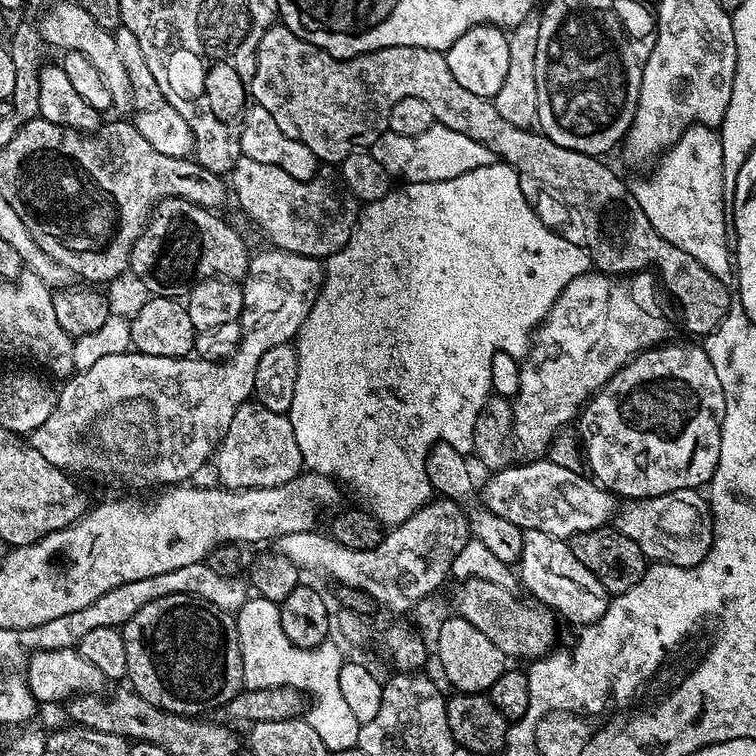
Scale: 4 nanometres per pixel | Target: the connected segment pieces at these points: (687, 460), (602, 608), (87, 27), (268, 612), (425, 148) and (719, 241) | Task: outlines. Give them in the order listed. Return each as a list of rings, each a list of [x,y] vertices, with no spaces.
[[[665,342],[655,348],[648,348],[624,364],[612,378],[596,391],[595,396],[584,405],[579,417],[580,432],[578,439],[583,447],[586,457],[586,468],[591,479],[595,480],[602,488],[620,498],[643,498],[645,496],[661,496],[674,490],[686,490],[694,488],[703,489],[712,479],[714,470],[718,466],[718,452],[720,451],[720,427],[724,417],[724,399],[722,398],[722,382],[718,382],[718,374],[714,374],[714,366],[710,366],[710,358],[704,352],[699,343],[696,344],[672,344]]]
[[[523,530],[524,541],[518,561],[518,580],[524,583],[527,595],[533,601],[552,609],[557,617],[569,620],[575,626],[587,626],[596,623],[606,614],[610,593],[574,558],[574,550],[567,539],[559,536],[547,536],[542,530]]]
[[[83,3],[76,4],[56,4],[53,8],[48,8],[44,12],[44,17],[38,21],[40,36],[44,40],[45,45],[60,48],[61,53],[77,52],[78,54],[86,54],[87,60],[93,64],[94,70],[98,70],[98,75],[101,76],[102,82],[106,85],[106,90],[110,90],[110,98],[112,99],[112,108],[117,113],[128,114],[124,112],[133,111],[132,103],[132,87],[130,86],[130,76],[126,74],[126,66],[122,63],[122,58],[118,54],[118,42],[115,35],[111,31],[107,32],[102,25],[99,24],[97,17],[89,12],[84,7]]]
[[[257,595],[244,600],[235,613],[243,666],[243,687],[247,691],[291,690],[312,695],[312,711],[306,714],[306,719],[328,750],[339,754],[342,749],[357,748],[361,724],[351,713],[339,689],[338,675],[344,663],[341,650],[332,640],[311,649],[294,646],[282,628],[280,616],[280,604],[277,601]]]
[[[434,123],[430,126],[430,130],[418,134],[414,138],[406,138],[402,134],[394,134],[393,132],[383,132],[370,149],[374,158],[378,158],[378,162],[382,162],[382,170],[386,170],[389,177],[395,178],[397,181],[413,184],[414,182],[442,182],[446,178],[458,178],[458,174],[466,174],[469,170],[478,170],[478,166],[490,166],[497,163],[498,157],[490,150],[486,150],[486,146],[482,146],[482,142],[474,142],[474,138],[466,138],[466,134],[458,134],[458,130],[450,130],[446,126]]]
[[[691,124],[678,138],[678,142],[659,157],[660,165],[653,176],[631,185],[630,196],[636,205],[650,218],[650,226],[658,230],[670,246],[678,246],[702,264],[718,280],[731,281],[734,276],[734,252],[730,247],[730,216],[726,211],[726,189],[724,186],[724,167],[722,166],[722,142],[717,129],[707,128],[705,124]]]

